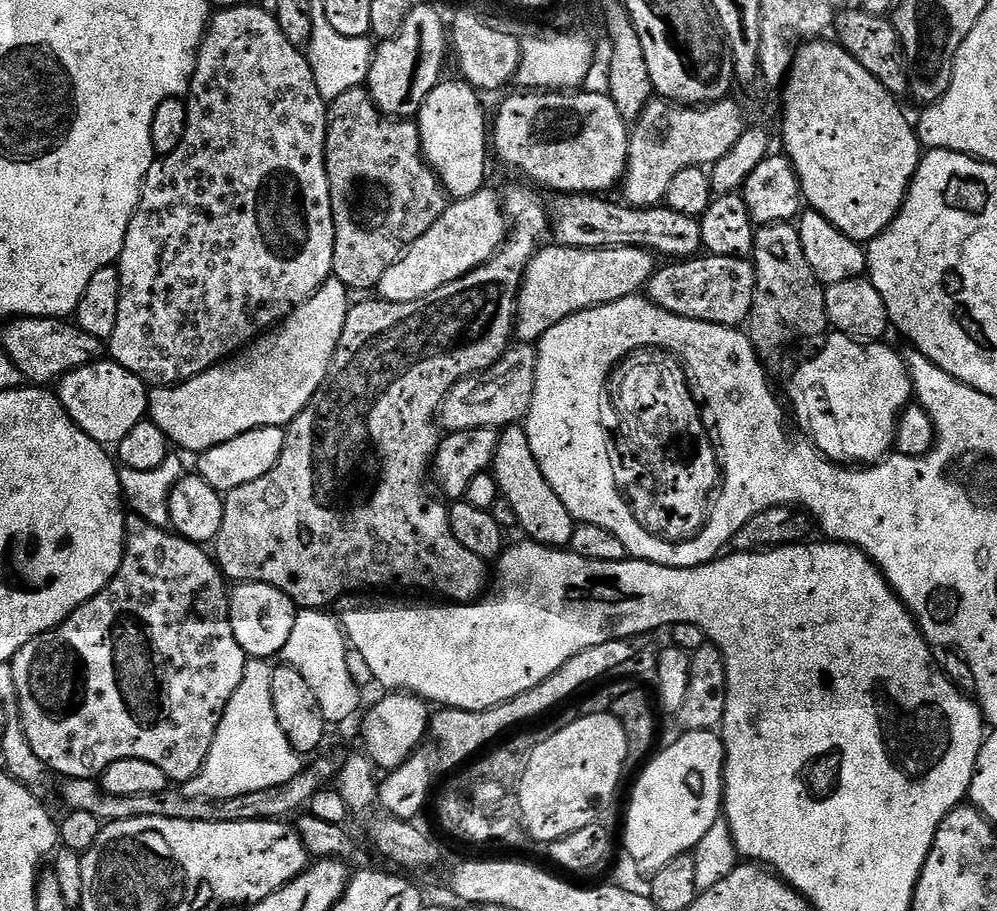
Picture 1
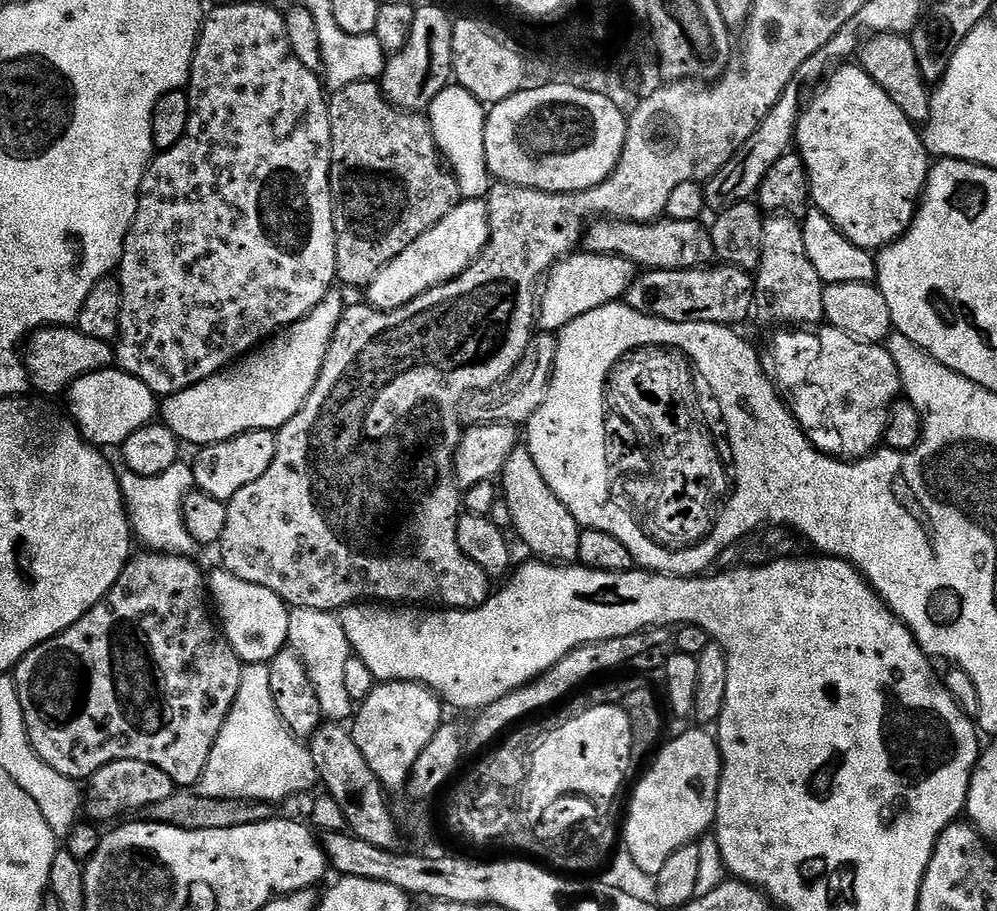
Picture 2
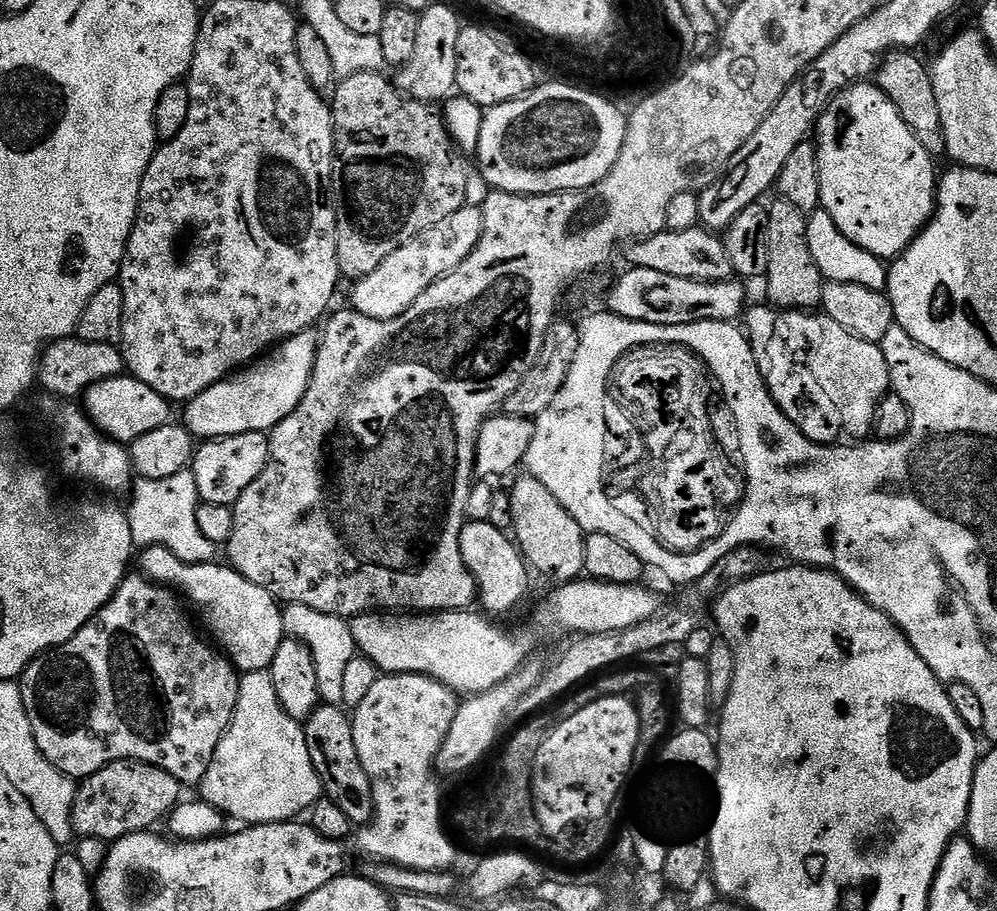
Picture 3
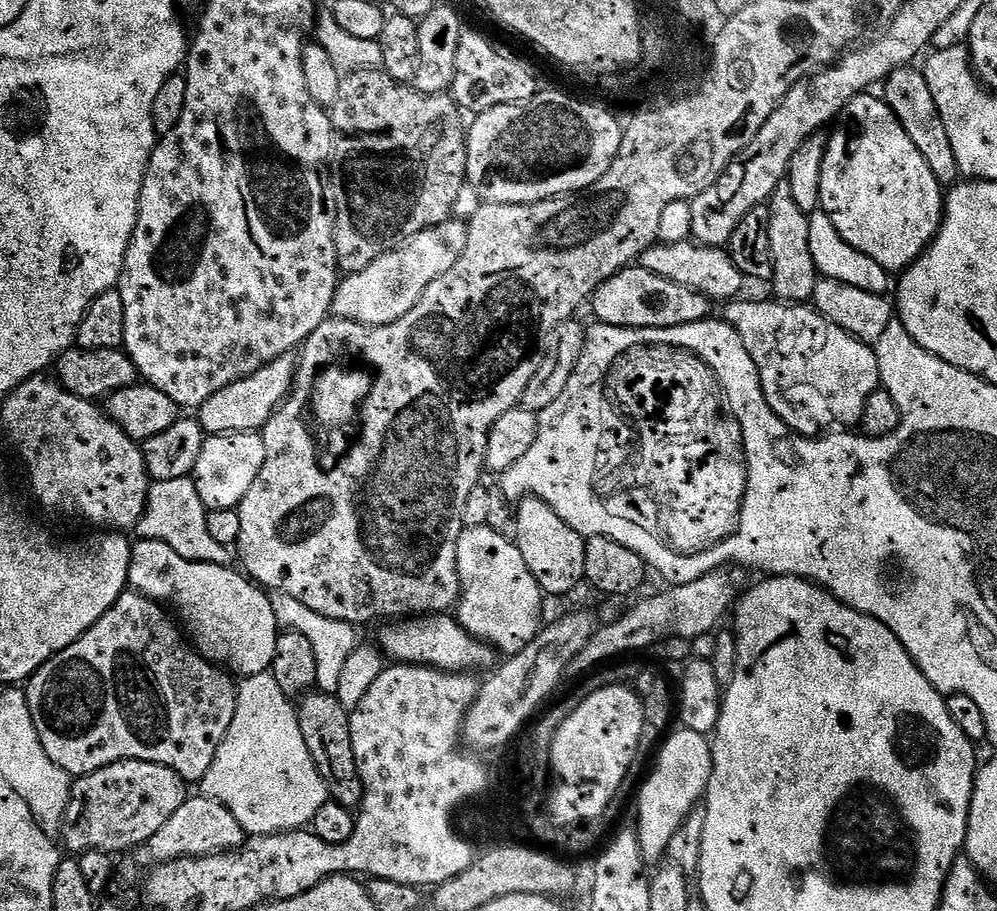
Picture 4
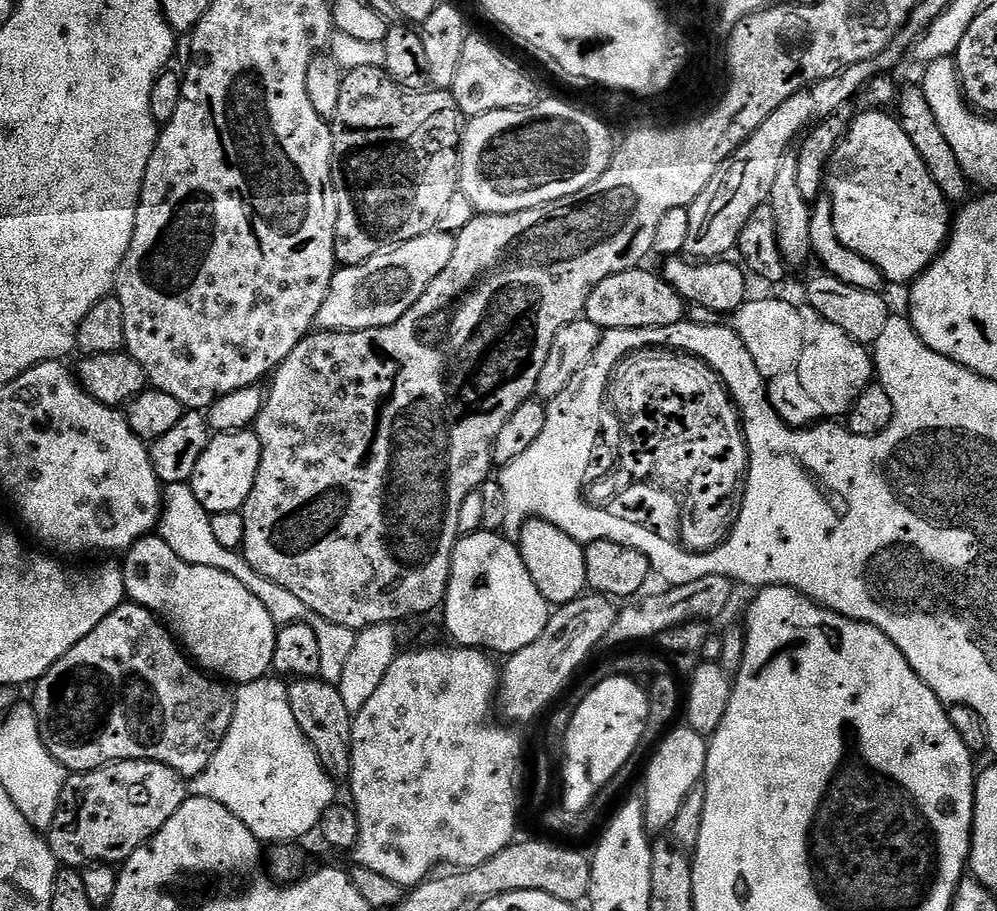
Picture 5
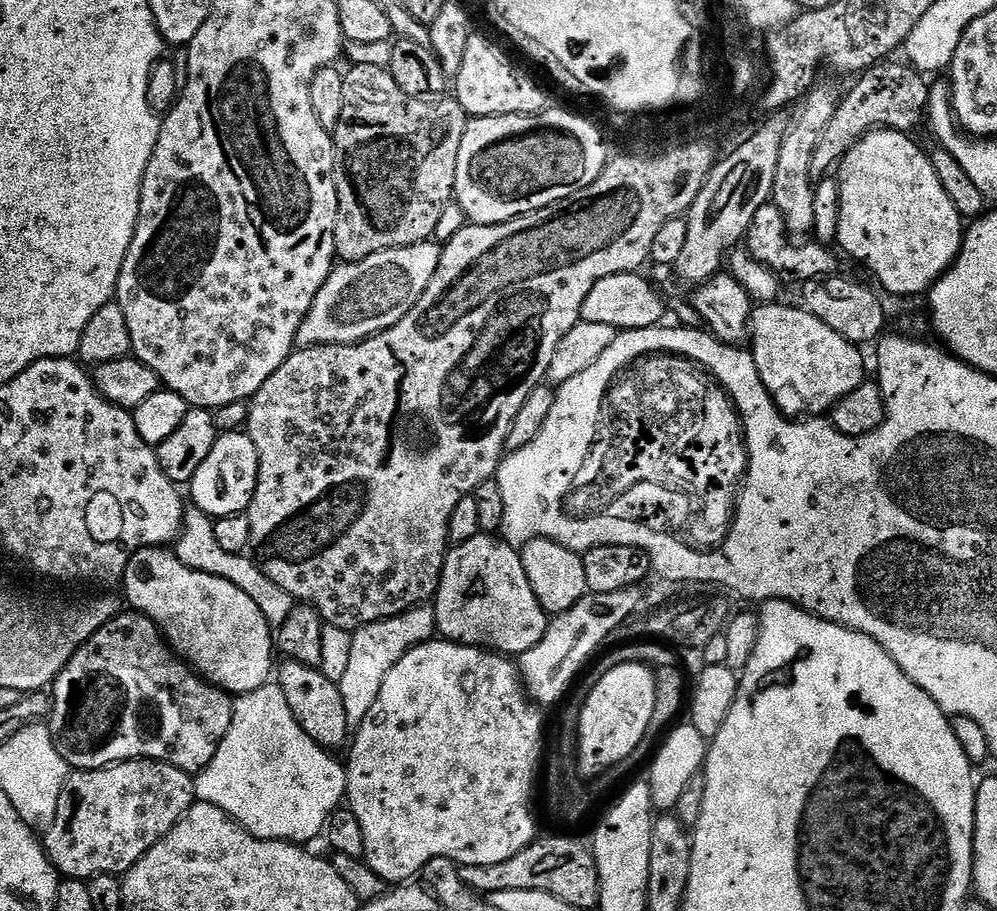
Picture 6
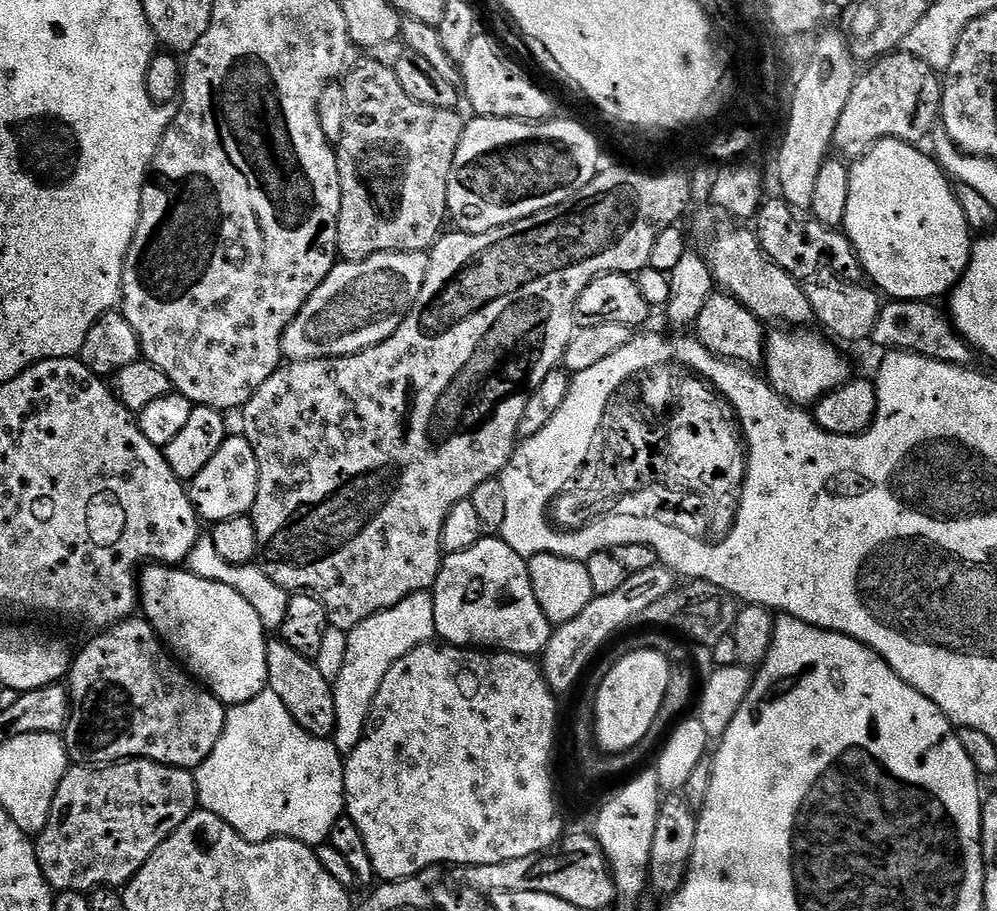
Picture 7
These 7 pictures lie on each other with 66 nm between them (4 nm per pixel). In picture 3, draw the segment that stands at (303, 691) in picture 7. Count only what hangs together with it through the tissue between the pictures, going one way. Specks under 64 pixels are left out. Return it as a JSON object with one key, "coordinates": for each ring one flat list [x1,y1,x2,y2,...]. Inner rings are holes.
{"coordinates":[[321,703,320,707,310,714,310,718,303,721,304,733,306,734,306,747,310,750,310,762,314,762,314,770,318,770,318,778,323,795,334,802,350,818,353,825,364,826,372,819,374,811,372,806,372,783,362,770,362,762,358,762,358,746,354,746,354,730,349,713,343,707,335,704]]}

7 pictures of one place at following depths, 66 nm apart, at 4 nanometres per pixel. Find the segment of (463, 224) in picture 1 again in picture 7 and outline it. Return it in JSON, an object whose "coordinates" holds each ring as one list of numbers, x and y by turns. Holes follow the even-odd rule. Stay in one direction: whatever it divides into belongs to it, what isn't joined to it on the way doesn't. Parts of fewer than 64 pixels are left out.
{"coordinates":[[383,252,362,262,338,262,332,267,322,286,318,286,318,290,310,294,306,306,302,306,294,322,286,326,282,334,283,359,288,362,306,362,331,356,349,356,390,338,390,334,398,330,398,326,414,306,422,290,422,282,426,282,427,269,428,258,422,252]]}

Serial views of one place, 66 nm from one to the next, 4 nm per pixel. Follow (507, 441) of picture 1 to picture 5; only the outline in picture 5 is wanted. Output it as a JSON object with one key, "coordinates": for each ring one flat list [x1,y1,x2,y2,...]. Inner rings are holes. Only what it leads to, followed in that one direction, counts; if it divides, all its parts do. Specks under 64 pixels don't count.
{"coordinates":[[528,520,519,530,518,547,522,562,526,562,526,570,530,570,530,578,534,578,534,586,538,586,542,598,546,598,549,605,569,604,579,596,585,595,588,583,584,545,558,530,558,526,545,520]]}

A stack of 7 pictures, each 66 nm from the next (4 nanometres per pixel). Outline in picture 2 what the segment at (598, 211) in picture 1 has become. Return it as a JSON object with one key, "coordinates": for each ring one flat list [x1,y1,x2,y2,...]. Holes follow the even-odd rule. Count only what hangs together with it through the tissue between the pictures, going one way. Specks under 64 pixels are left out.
{"coordinates":[[661,218,648,224,629,220,597,219,587,225,583,247,590,252,621,256,640,270,690,270,707,268,716,260,711,231,700,220,670,220]]}

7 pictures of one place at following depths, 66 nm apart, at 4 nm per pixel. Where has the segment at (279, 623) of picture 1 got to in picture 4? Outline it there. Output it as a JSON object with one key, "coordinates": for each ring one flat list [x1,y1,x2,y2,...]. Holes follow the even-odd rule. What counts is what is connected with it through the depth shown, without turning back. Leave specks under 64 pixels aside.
{"coordinates":[[137,539,132,544,128,583,161,606,173,604,196,651,210,663,240,678,271,669,278,635,272,601,243,571,235,572,228,564,187,560,174,554,166,542]]}

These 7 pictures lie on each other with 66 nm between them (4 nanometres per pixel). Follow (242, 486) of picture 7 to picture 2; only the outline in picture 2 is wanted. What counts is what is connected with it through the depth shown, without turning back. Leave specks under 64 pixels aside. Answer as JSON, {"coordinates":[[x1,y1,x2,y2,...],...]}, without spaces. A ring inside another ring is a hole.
{"coordinates":[[263,428,257,432,247,432,241,436,230,438,226,442,205,444,199,449,196,460,191,461,192,473,196,479,195,487,199,491,210,494,210,498,230,501,242,486,250,486,250,482,258,482,266,470,270,470,270,462,274,462,276,449,276,432]]}

